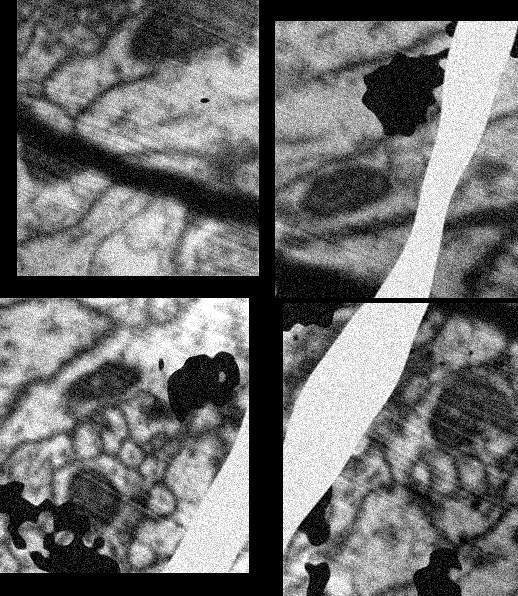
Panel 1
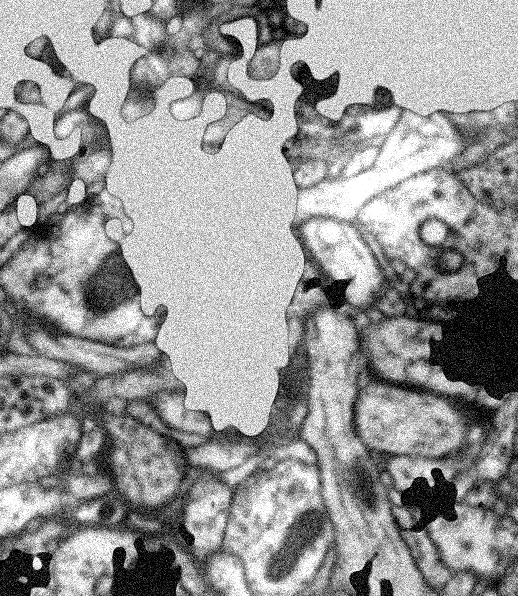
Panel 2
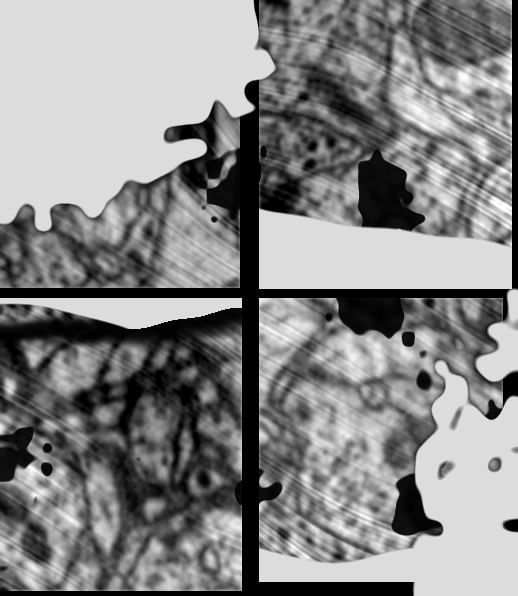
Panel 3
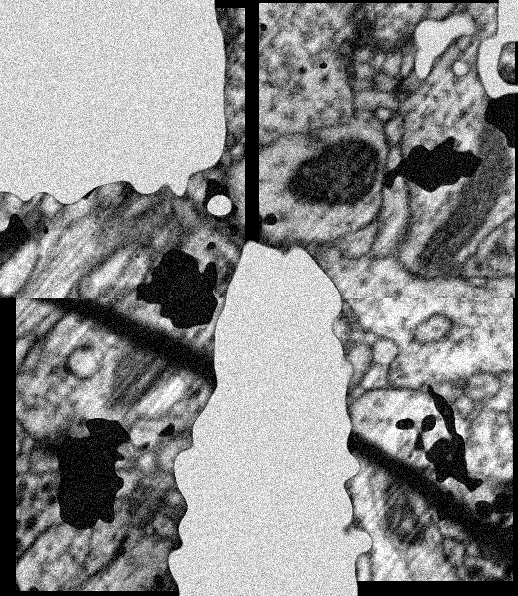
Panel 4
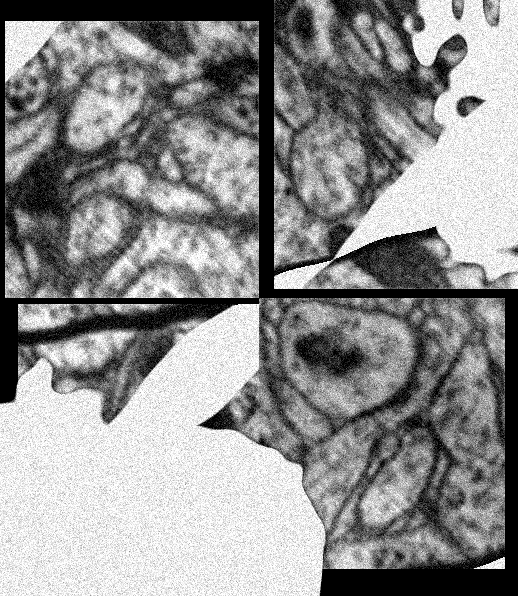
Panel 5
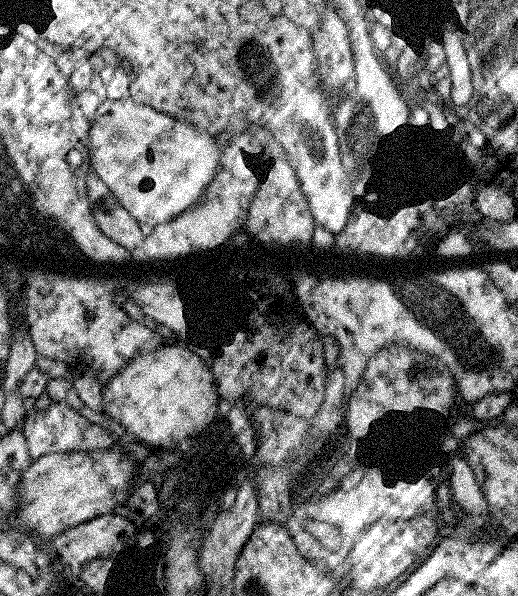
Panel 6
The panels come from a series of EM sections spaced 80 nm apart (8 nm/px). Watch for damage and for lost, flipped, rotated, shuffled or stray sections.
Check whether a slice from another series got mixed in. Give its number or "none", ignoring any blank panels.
1

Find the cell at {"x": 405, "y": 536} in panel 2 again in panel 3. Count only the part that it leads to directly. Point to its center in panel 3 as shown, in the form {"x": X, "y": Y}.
{"x": 136, "y": 256}

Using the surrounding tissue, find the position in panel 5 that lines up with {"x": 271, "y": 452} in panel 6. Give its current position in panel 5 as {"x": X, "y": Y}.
{"x": 251, "y": 421}

